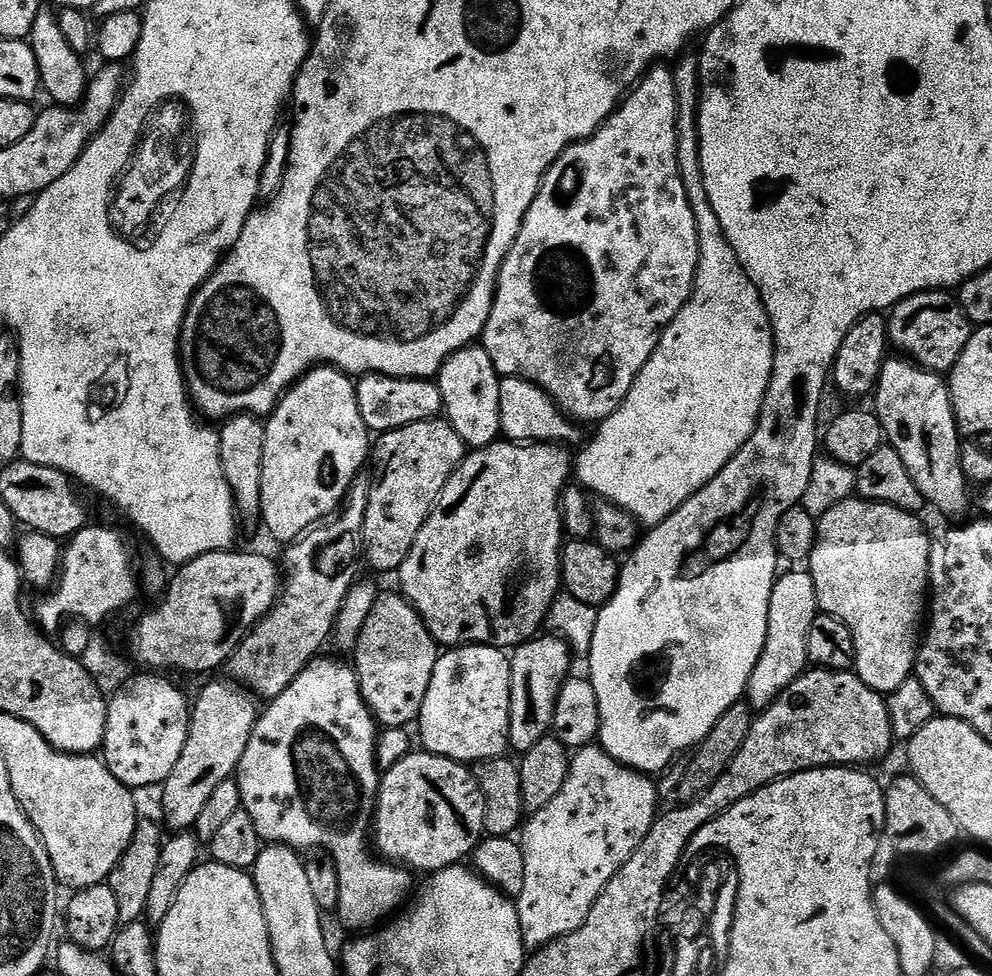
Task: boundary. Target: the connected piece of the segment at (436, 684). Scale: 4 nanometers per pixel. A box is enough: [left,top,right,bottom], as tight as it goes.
[418,644,511,766]

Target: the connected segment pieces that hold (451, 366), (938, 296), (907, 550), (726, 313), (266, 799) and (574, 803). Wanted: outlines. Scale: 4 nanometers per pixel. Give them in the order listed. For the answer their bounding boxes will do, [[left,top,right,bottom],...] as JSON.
[[438,346,502,449],[887,290,974,374],[806,498,932,694],[574,55,776,526],[234,659,414,934],[514,746,658,950]]

